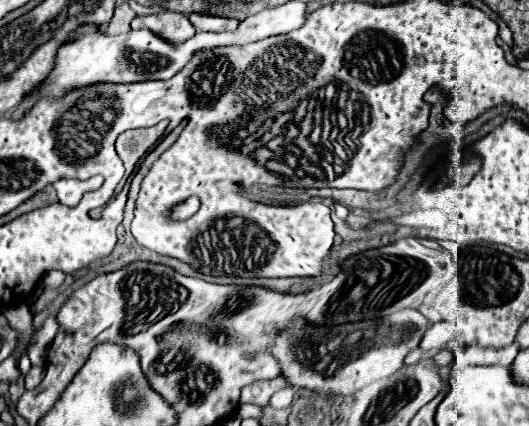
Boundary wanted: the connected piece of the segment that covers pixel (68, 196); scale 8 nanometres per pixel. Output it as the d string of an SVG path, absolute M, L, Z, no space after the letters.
M94 176L94 179L86 181L79 181L79 179L59 179L53 183L55 191L57 191L57 197L63 205L77 205L83 197L85 191L91 191L98 189L103 184L104 178L102 176Z

